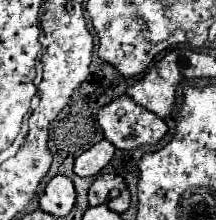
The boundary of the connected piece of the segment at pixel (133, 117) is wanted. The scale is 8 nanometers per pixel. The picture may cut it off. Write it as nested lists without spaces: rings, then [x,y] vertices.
[[[127,94],[113,98],[105,104],[97,122],[103,128],[103,134],[115,148],[131,150],[141,144],[155,144],[167,134],[167,124],[157,114],[135,104]]]

